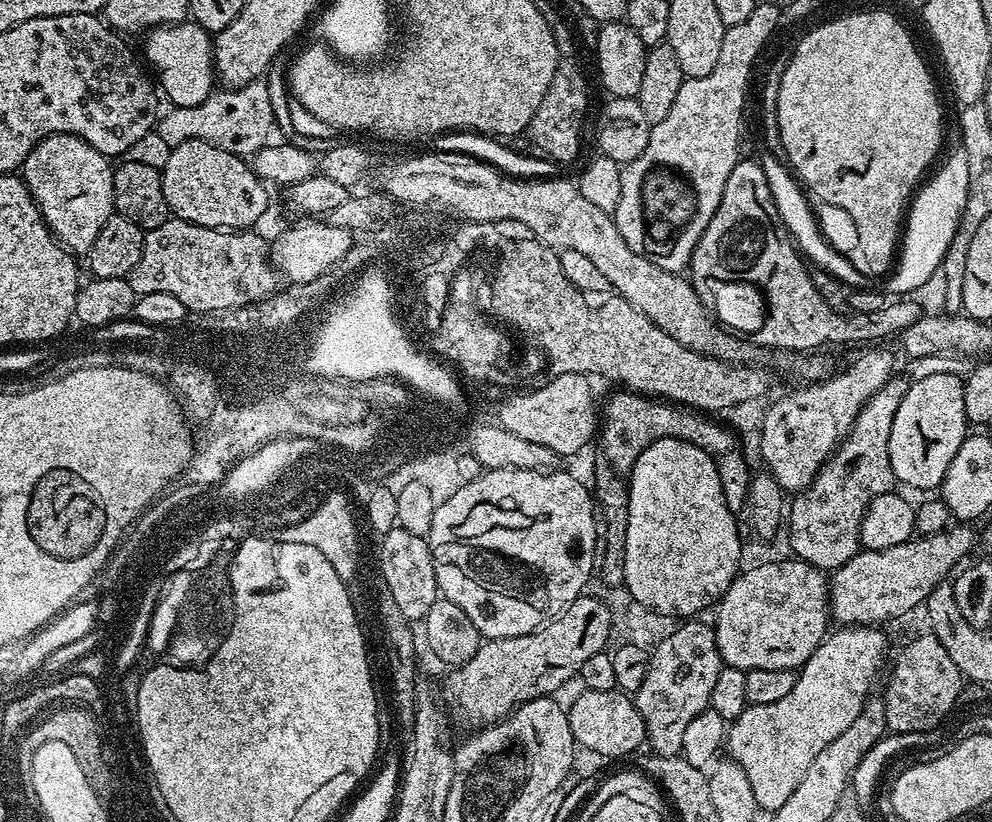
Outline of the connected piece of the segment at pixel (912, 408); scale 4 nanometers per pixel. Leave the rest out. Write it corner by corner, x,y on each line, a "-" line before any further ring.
930,374
921,380
911,381
906,390
906,398
902,398
902,406
898,406
898,414
894,414
894,426
890,426
890,466
893,477
912,488
939,489
950,462
958,454
958,448
969,432
970,425
964,405
964,382
959,375

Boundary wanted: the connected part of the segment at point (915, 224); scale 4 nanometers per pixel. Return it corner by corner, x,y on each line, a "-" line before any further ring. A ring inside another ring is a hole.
956,148
940,170
919,187
906,214
902,243
896,267
887,277
885,291
892,296
907,296
909,292
924,284
936,270
941,269
942,260
952,242
960,216
968,196
970,175
969,158
962,148

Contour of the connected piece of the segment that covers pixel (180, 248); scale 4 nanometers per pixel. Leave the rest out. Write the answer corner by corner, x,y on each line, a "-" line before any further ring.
170,218
166,222
162,222
162,226
157,228
149,228
144,233
144,245
142,246
142,254
138,258
138,262
134,266
134,270
129,272
126,277
128,284
136,292
137,296
142,294
174,294
174,298
178,298
178,302
182,302
182,306
186,306
189,313
196,314
196,312
213,312
210,314
219,314
224,311
245,307
248,304
254,304
271,296
277,291
278,273
272,266
270,259
270,244
266,239
256,233
256,230
225,230
222,228
207,228
206,226
198,226
191,224
185,220
177,220

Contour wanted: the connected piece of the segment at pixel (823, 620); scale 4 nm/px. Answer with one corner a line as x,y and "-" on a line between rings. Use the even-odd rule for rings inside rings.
795,558
770,562
769,565
755,567
754,570
741,571
714,608
716,645
721,661
729,668
742,668
745,673
750,670
795,671
803,667
810,654
827,636
830,628
829,583
827,575
821,569

